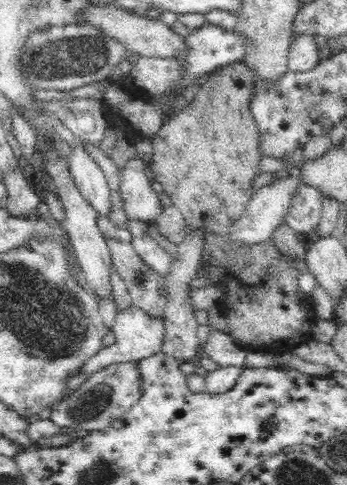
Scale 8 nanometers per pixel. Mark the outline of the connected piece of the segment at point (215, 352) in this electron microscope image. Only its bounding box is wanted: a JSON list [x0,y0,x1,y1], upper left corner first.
[201,326,246,367]

